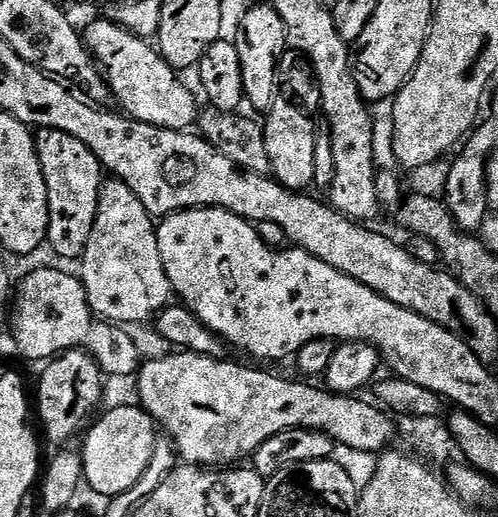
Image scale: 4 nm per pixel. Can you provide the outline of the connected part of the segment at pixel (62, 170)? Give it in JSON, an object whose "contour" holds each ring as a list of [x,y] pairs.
{"contour":[[[51,128],[41,129],[36,136],[38,142],[38,157],[44,170],[44,182],[48,186],[48,248],[66,260],[77,261],[88,246],[88,238],[92,234],[94,218],[98,214],[98,196],[102,193],[104,169],[101,161],[84,142],[72,138],[72,134],[64,134]]]}

